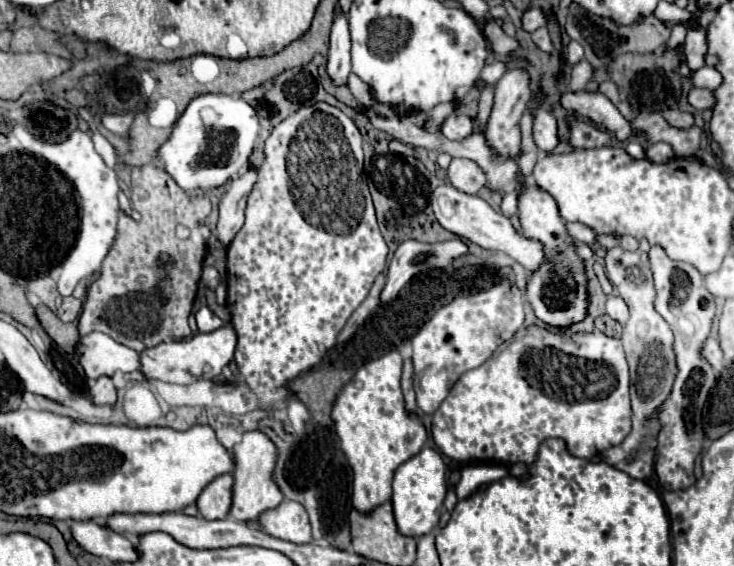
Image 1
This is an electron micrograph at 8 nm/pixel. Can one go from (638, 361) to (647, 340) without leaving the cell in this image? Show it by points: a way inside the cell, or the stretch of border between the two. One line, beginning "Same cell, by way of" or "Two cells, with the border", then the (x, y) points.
Same cell, by way of (646, 353)

